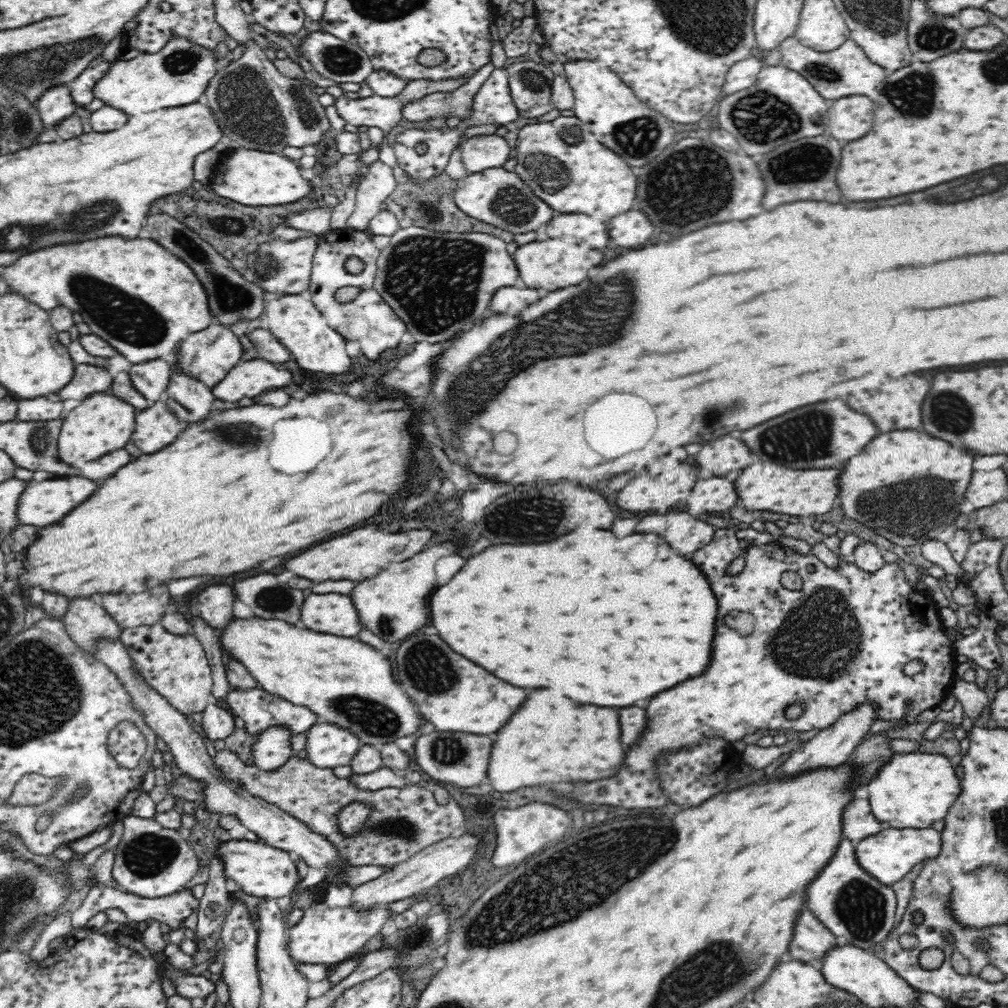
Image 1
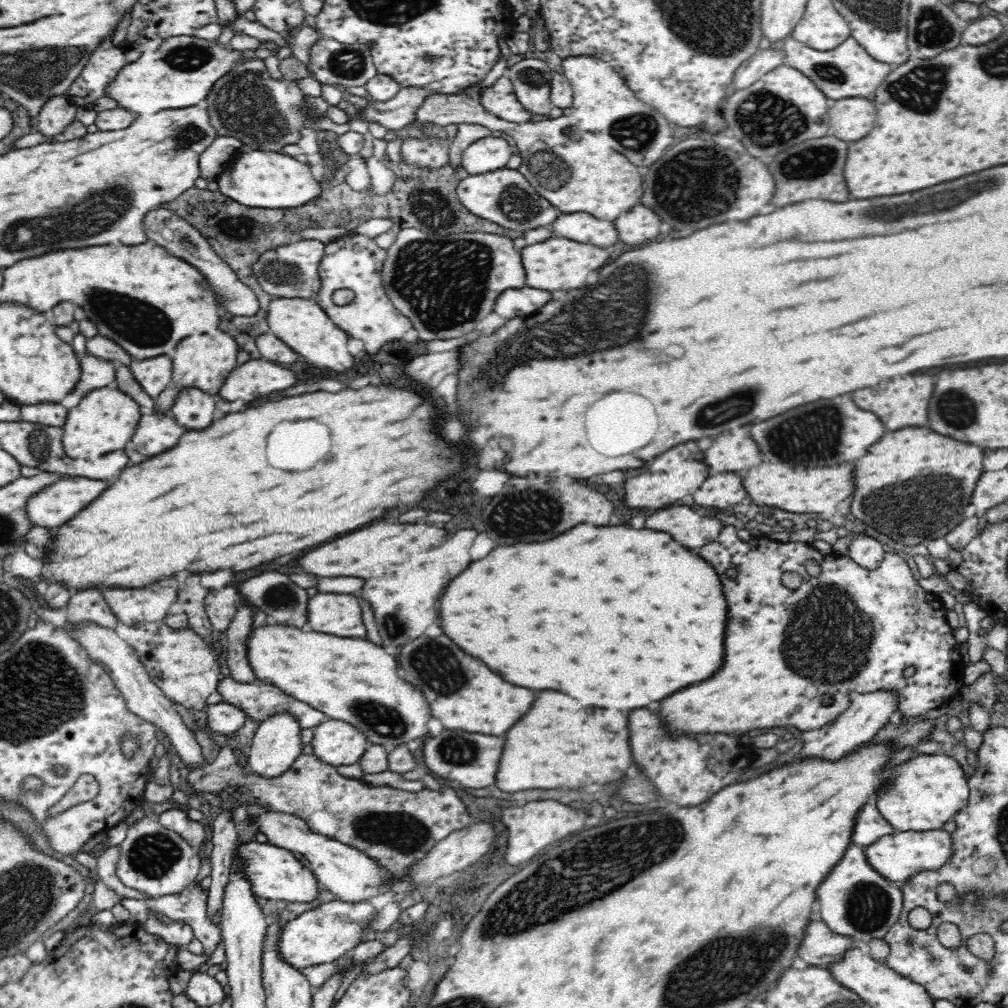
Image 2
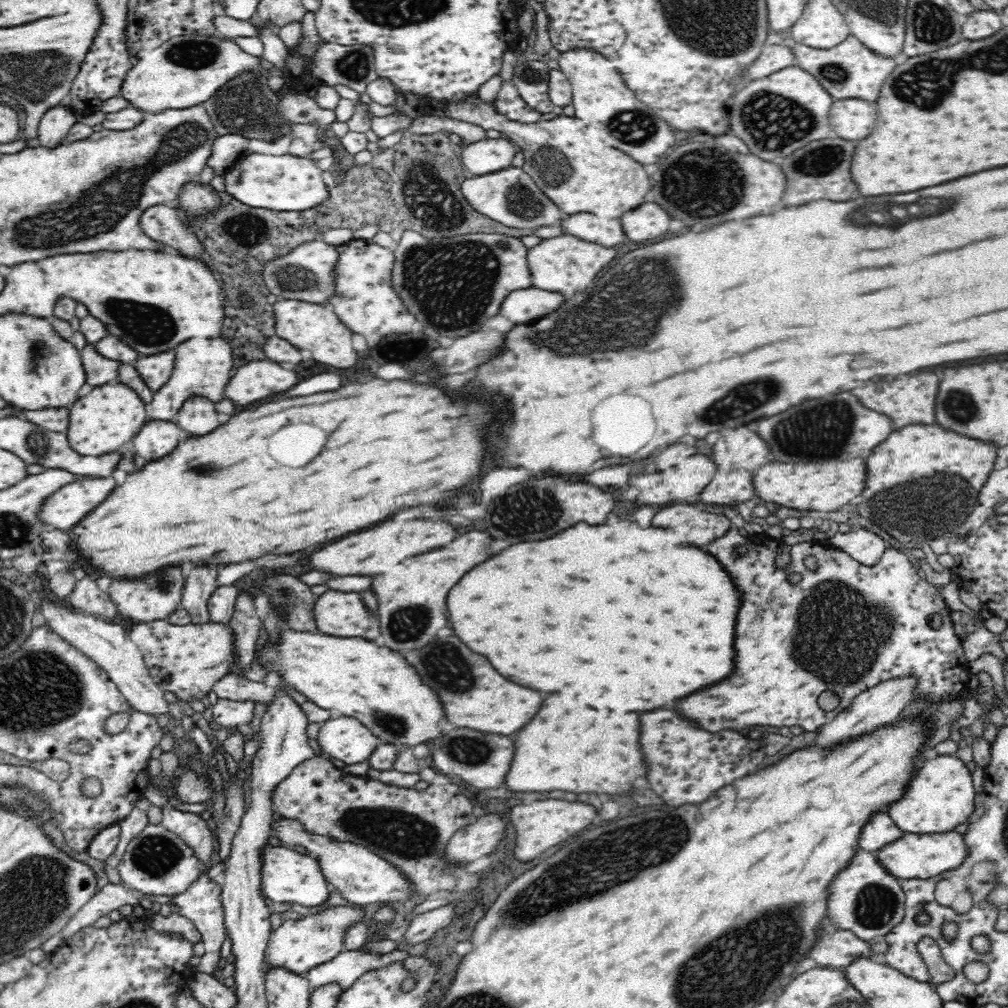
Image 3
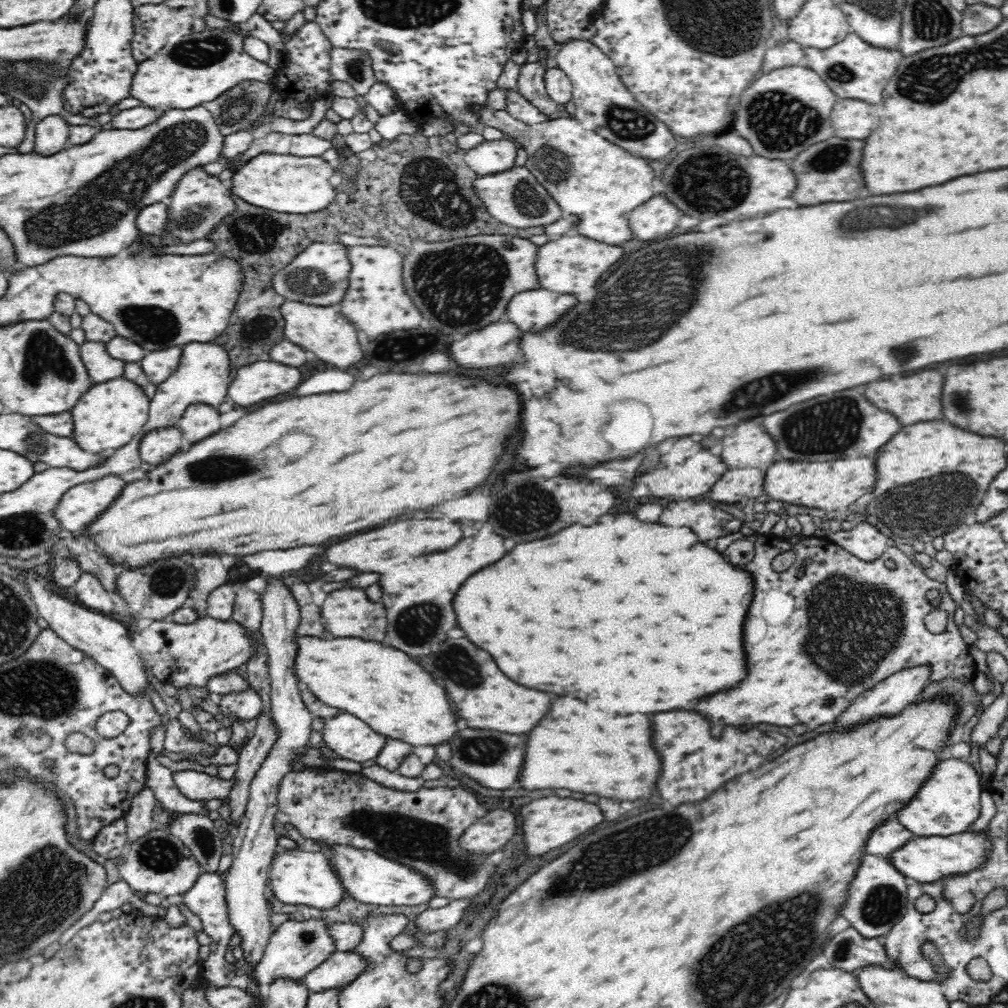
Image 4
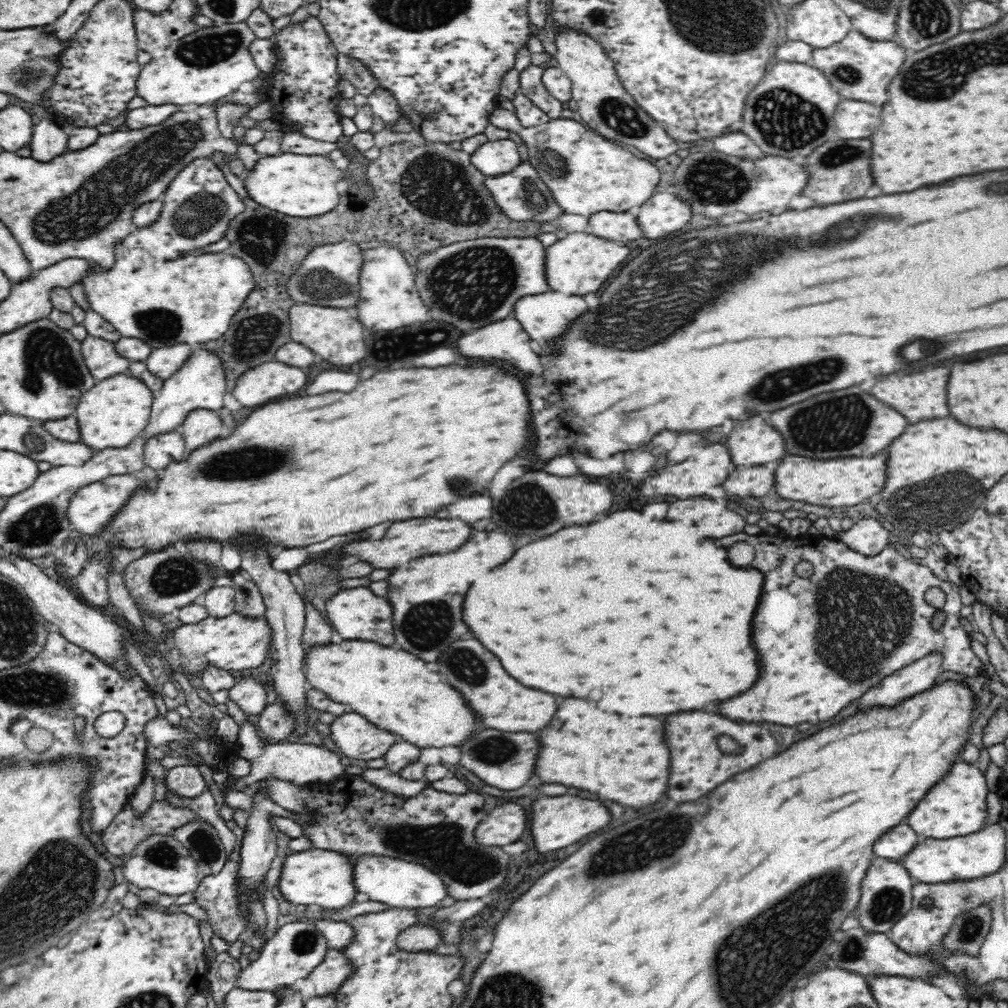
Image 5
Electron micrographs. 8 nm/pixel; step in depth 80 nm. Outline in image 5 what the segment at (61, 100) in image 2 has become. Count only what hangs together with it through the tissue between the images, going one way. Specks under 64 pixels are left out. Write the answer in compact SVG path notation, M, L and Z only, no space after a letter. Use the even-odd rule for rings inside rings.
M56 117L40 120L32 127L31 156L40 162L52 160L67 150L66 127Z

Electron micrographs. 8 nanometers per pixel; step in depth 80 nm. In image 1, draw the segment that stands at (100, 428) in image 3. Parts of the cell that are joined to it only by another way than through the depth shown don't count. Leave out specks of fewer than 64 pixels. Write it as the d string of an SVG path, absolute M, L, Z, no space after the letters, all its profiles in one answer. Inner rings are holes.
M110 392L93 393L64 418L56 453L60 461L80 464L82 460L98 460L100 456L124 448L134 432L135 409Z

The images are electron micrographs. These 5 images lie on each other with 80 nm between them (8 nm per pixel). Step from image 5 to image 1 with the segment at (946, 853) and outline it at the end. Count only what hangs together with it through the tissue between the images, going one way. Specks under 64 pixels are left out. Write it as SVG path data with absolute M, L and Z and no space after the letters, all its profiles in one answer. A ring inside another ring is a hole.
M885 827L872 836L866 836L862 842L854 840L852 844L854 844L852 849L854 849L856 861L864 872L877 882L890 887L895 882L902 880L914 864L934 858L940 852L940 833L932 827L918 829Z

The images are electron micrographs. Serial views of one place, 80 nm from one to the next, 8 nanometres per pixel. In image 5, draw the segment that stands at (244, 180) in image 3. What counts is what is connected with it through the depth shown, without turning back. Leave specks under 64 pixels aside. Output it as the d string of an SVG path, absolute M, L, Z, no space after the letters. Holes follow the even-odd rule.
M281 153L262 155L252 169L244 170L239 178L243 180L247 195L256 204L289 217L310 218L339 206L340 192L336 189L336 182L340 176L342 171L328 156Z

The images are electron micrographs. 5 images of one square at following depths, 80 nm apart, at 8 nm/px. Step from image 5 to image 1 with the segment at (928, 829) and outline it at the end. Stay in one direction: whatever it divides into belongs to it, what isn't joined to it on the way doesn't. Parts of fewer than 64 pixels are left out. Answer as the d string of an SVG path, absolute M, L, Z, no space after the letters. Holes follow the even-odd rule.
M940 751L921 754L894 753L892 760L880 768L878 778L868 784L868 800L873 816L893 829L928 828L932 822L943 820L956 796L960 794L961 780Z

